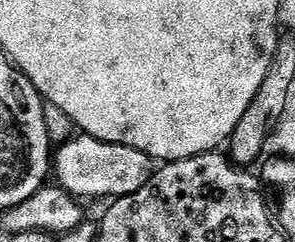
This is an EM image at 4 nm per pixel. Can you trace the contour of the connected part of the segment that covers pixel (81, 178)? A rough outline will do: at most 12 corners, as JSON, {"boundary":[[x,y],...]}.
{"boundary":[[77,134],[54,151],[55,182],[81,201],[115,201],[154,161]]}

